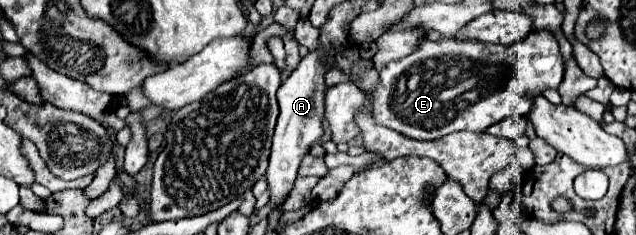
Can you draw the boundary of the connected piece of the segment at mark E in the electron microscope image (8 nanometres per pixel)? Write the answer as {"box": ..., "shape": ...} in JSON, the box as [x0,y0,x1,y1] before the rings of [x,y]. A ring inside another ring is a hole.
{"box":[374,31,564,141],"shape":[[[530,31],[526,39],[510,47],[490,47],[478,41],[454,41],[444,39],[440,43],[424,41],[408,57],[388,63],[380,71],[380,87],[374,91],[374,121],[392,131],[398,131],[410,139],[434,141],[454,131],[486,131],[492,123],[498,123],[510,115],[522,115],[530,111],[534,95],[546,87],[558,87],[564,75],[562,55],[558,41],[548,31]]]}

